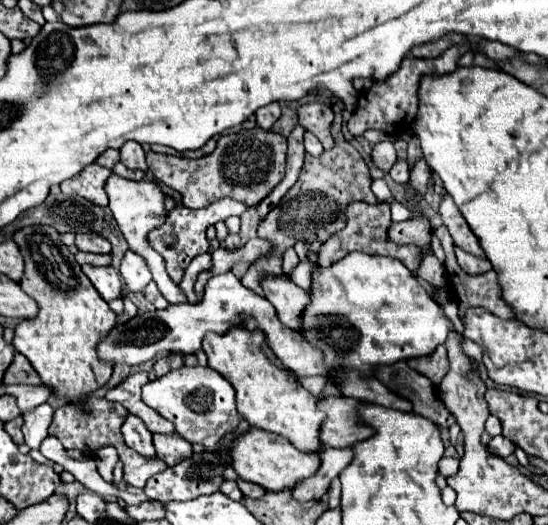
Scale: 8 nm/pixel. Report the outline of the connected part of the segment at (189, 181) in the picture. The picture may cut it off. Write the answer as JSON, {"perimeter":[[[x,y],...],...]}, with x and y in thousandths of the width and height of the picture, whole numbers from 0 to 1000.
{"perimeter":[[[465,242],[403,257],[392,288],[367,303],[338,303],[268,288],[268,314],[283,341],[297,345],[305,356],[330,371],[334,390],[345,398],[378,394],[378,387],[389,387],[400,375],[425,375],[465,394],[516,341],[520,295],[524,265],[516,257]]]}

